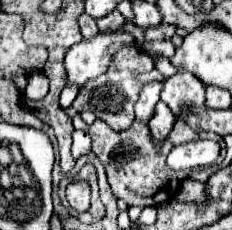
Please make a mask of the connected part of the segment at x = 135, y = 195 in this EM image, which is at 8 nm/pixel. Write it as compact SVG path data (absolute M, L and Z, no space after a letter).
M96 121L90 127L90 135L92 135L92 151L94 155L104 163L106 171L108 171L108 183L114 191L114 195L118 199L124 199L128 205L138 205L138 207L148 207L154 205L154 197L164 189L166 193L166 201L174 197L174 193L178 191L180 183L188 177L188 171L174 171L166 165L166 157L170 153L172 147L192 141L192 139L200 139L200 133L190 129L186 123L176 121L170 137L166 143L162 145L154 145L148 127L144 127L142 123L132 123L132 127L128 131L116 133L112 131L104 121Z

